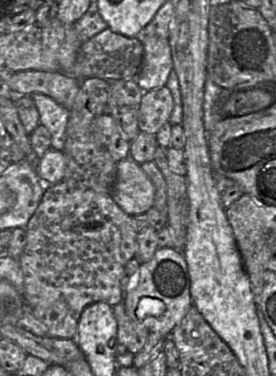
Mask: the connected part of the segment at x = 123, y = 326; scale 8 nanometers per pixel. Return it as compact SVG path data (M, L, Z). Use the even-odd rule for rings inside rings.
M124 302L112 307L117 321L117 341L126 346L133 354L138 353L145 345L149 331L134 323L125 311Z

